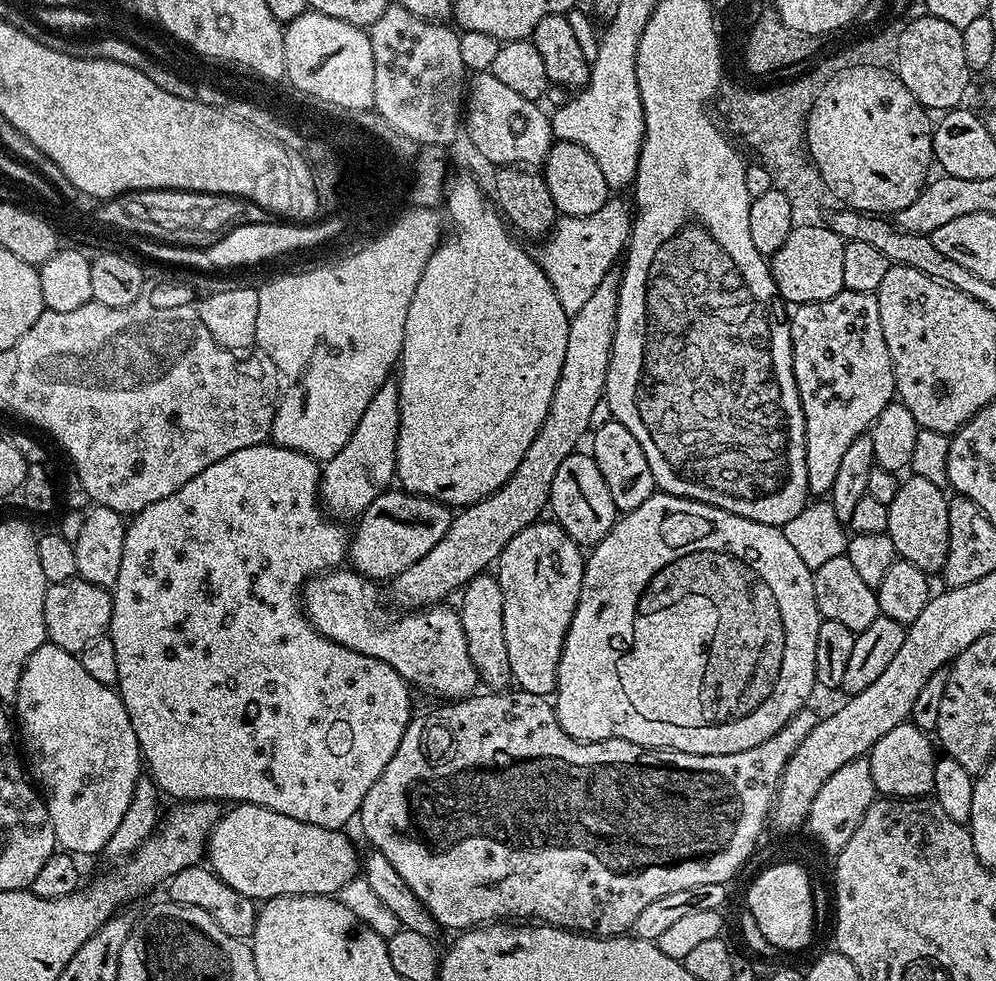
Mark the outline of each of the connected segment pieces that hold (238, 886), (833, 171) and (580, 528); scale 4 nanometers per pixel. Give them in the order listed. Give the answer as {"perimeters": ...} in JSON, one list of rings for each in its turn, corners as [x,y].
{"perimeters":[[[[237,803],[223,813],[208,837],[206,860],[238,894],[263,902],[279,896],[331,896],[358,876],[362,860],[347,831],[298,822],[266,806]]],[[[836,74],[834,79],[822,88],[820,97],[814,102],[812,111],[809,114],[808,153],[812,155],[812,160],[816,164],[822,182],[835,199],[837,196],[841,200],[839,202],[841,205],[869,214],[895,214],[906,210],[906,206],[910,206],[910,202],[914,202],[916,193],[921,192],[930,179],[928,167],[933,167],[934,164],[932,155],[932,130],[934,124],[931,119],[928,121],[928,116],[930,116],[929,109],[917,104],[916,100],[904,100],[904,92],[896,92],[896,84],[888,84],[888,76],[839,76],[839,74]]],[[[584,450],[571,452],[566,462],[558,466],[550,486],[548,503],[551,519],[560,524],[566,534],[570,534],[574,543],[581,546],[594,546],[602,542],[602,538],[610,534],[618,519],[614,498],[610,498],[610,490],[606,486],[606,478],[602,478],[598,462]]]]}

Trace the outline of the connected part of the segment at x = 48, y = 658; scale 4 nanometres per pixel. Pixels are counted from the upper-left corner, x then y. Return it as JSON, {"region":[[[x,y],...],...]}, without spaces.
{"region":[[[45,642],[30,654],[30,658],[26,658],[18,678],[14,707],[22,752],[31,779],[38,785],[48,806],[57,845],[63,851],[81,857],[103,853],[106,842],[110,842],[110,834],[118,830],[118,822],[122,822],[130,806],[130,798],[134,798],[134,786],[142,778],[138,738],[134,734],[130,714],[126,714],[126,706],[120,701],[119,691],[94,679],[86,666],[82,666],[77,653]]]}

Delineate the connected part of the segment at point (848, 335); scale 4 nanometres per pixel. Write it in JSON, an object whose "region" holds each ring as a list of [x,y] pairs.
{"region":[[[843,291],[822,302],[801,304],[790,316],[792,339],[792,365],[798,398],[802,402],[804,433],[806,434],[806,478],[813,497],[827,497],[838,475],[842,454],[854,438],[865,435],[875,424],[878,414],[893,403],[896,396],[896,375],[892,369],[890,350],[882,338],[882,317],[878,315],[878,298],[875,292]]]}

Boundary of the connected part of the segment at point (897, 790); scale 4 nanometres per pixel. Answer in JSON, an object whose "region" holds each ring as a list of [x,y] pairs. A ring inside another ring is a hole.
{"region":[[[911,722],[894,726],[890,734],[882,734],[882,738],[878,738],[878,742],[866,759],[870,766],[870,778],[874,778],[874,786],[881,797],[927,797],[931,793],[938,752],[934,747],[933,737],[920,728],[914,727]],[[932,744],[934,749],[932,749]]]}

